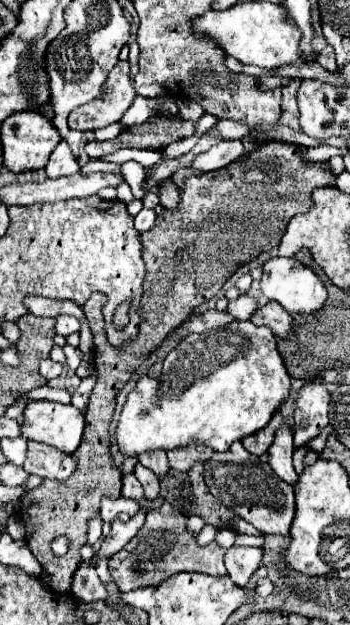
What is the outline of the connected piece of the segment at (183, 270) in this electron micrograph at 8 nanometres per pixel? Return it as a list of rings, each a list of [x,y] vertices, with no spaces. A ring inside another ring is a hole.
[[[266,142],[260,148],[254,148],[252,152],[240,156],[232,164],[202,174],[202,176],[188,176],[184,178],[184,188],[180,192],[180,202],[176,210],[164,208],[162,214],[156,220],[156,226],[150,232],[142,234],[142,260],[146,264],[146,278],[144,278],[144,296],[138,308],[140,314],[140,330],[134,340],[128,340],[124,346],[116,348],[108,342],[106,338],[105,321],[102,308],[107,301],[107,297],[100,292],[95,292],[84,304],[84,312],[90,324],[90,332],[94,336],[94,364],[98,370],[98,380],[96,386],[90,394],[90,404],[86,408],[86,428],[82,436],[82,444],[78,446],[76,452],[72,452],[72,458],[76,460],[76,470],[74,474],[64,480],[42,480],[42,484],[30,492],[26,492],[20,498],[20,518],[26,526],[26,542],[32,550],[32,554],[38,558],[42,564],[44,572],[50,574],[50,586],[54,592],[68,592],[70,590],[70,580],[74,574],[74,568],[80,564],[80,548],[86,544],[86,530],[88,522],[100,514],[100,500],[102,498],[112,498],[116,500],[122,490],[122,474],[112,462],[110,456],[110,438],[108,438],[108,424],[114,412],[114,398],[118,390],[126,384],[130,374],[162,344],[162,340],[178,328],[188,316],[192,316],[204,302],[214,298],[222,284],[244,264],[252,262],[258,254],[268,252],[278,248],[284,230],[290,222],[292,216],[308,212],[312,206],[312,190],[316,186],[330,186],[330,174],[322,168],[322,164],[306,164],[300,160],[302,148],[286,142]],[[56,536],[68,536],[70,538],[70,550],[66,556],[54,556],[50,550],[50,542]]]

